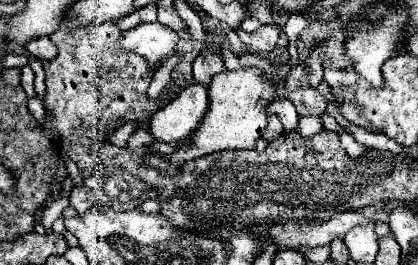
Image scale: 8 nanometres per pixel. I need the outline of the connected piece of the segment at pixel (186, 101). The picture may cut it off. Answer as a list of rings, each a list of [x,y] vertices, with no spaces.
[[[190,83],[178,93],[176,99],[152,115],[150,131],[158,141],[182,141],[200,127],[208,107],[208,87],[202,83]]]

